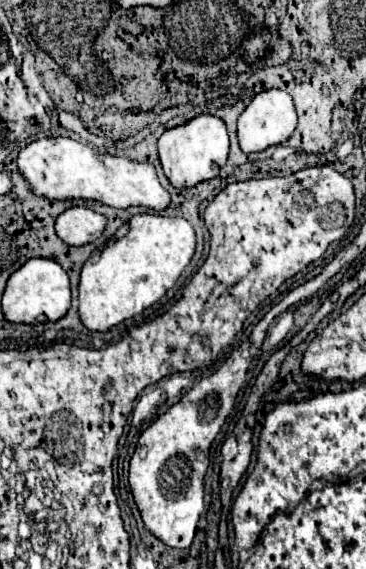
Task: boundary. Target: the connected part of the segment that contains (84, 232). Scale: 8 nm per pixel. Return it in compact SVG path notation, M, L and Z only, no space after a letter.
M74 206L56 218L56 234L70 246L94 242L106 228L106 218L84 206Z

